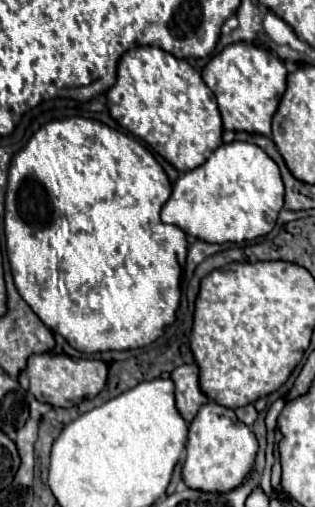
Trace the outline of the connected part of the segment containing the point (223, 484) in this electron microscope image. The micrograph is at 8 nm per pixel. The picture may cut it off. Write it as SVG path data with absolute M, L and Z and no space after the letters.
M208 401L200 407L198 415L190 423L188 443L186 443L186 461L182 467L184 483L200 491L228 491L240 485L244 477L254 469L258 443L254 433L238 421L236 413L224 405Z

